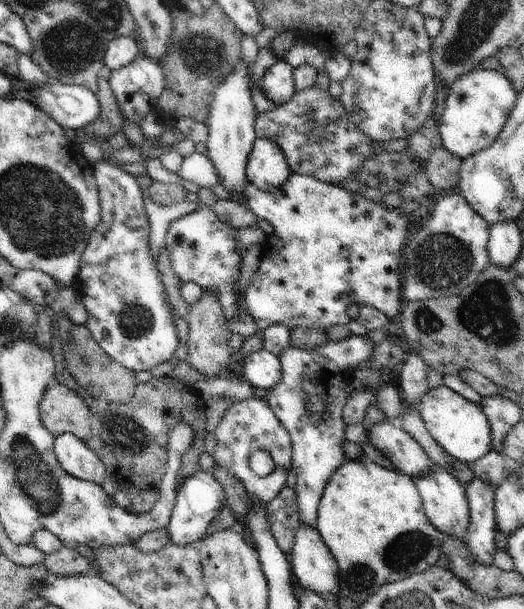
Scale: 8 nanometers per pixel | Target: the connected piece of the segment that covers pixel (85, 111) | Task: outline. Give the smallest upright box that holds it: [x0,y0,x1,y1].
[26,81,101,131]

